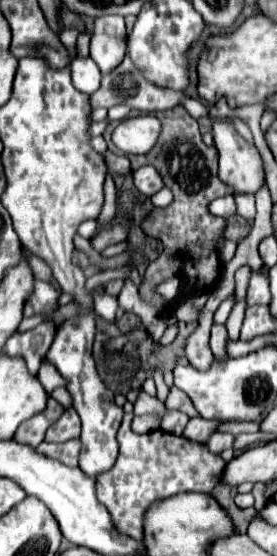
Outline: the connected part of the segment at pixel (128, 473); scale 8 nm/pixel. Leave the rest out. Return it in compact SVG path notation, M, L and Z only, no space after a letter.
M124 414L122 426L118 430L118 460L110 472L98 476L96 496L108 508L118 532L134 540L142 540L144 512L154 500L170 498L180 492L212 492L218 484L214 480L220 478L220 472L224 468L224 460L220 454L210 452L206 444L186 440L184 436L174 436L160 430L136 434L132 432L130 422L132 414Z

